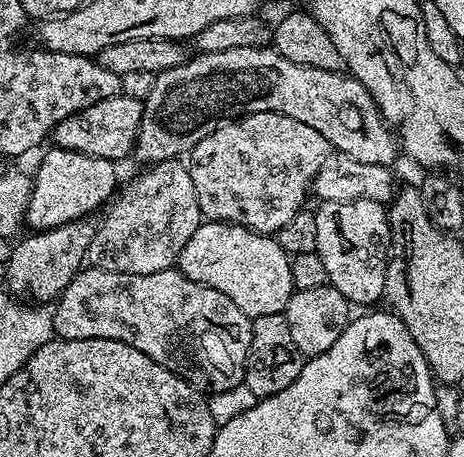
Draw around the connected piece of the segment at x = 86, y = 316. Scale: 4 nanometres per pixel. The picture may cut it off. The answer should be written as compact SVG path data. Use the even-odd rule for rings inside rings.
M82 268L56 299L51 313L53 329L58 339L110 338L123 344L131 344L131 348L139 348L139 352L151 356L151 360L175 372L202 392L218 394L244 383L253 327L249 315L241 311L239 304L227 300L223 292L215 292L215 288L195 284L195 280L183 276L176 268L150 274L124 274Z

